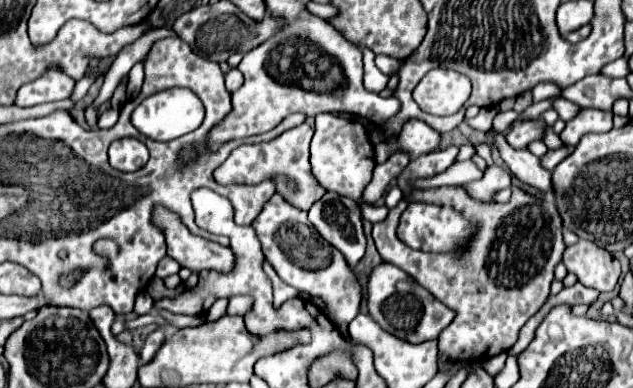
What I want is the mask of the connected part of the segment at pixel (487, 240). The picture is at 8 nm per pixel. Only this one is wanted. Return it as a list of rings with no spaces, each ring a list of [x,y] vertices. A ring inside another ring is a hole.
[[[437,187],[437,189],[413,189],[407,199],[401,199],[387,215],[385,221],[373,225],[373,241],[377,245],[379,255],[383,261],[389,261],[397,267],[401,267],[405,273],[409,273],[419,285],[423,285],[429,293],[433,293],[441,303],[445,303],[449,309],[455,311],[455,319],[443,329],[439,335],[439,355],[449,357],[449,361],[471,361],[471,359],[489,359],[503,351],[509,351],[513,343],[517,341],[519,329],[525,325],[525,321],[545,303],[549,297],[549,285],[553,281],[553,267],[561,261],[565,245],[561,237],[561,217],[555,209],[553,197],[537,199],[529,193],[525,193],[519,187],[511,187],[511,199],[507,203],[481,203],[475,201],[463,187]],[[409,201],[421,201],[421,203],[433,203],[439,207],[453,205],[453,209],[459,209],[459,213],[469,219],[477,231],[469,241],[453,253],[425,253],[425,251],[413,251],[403,241],[399,241],[395,233],[395,223],[399,221],[401,213],[405,211],[405,205]]]

